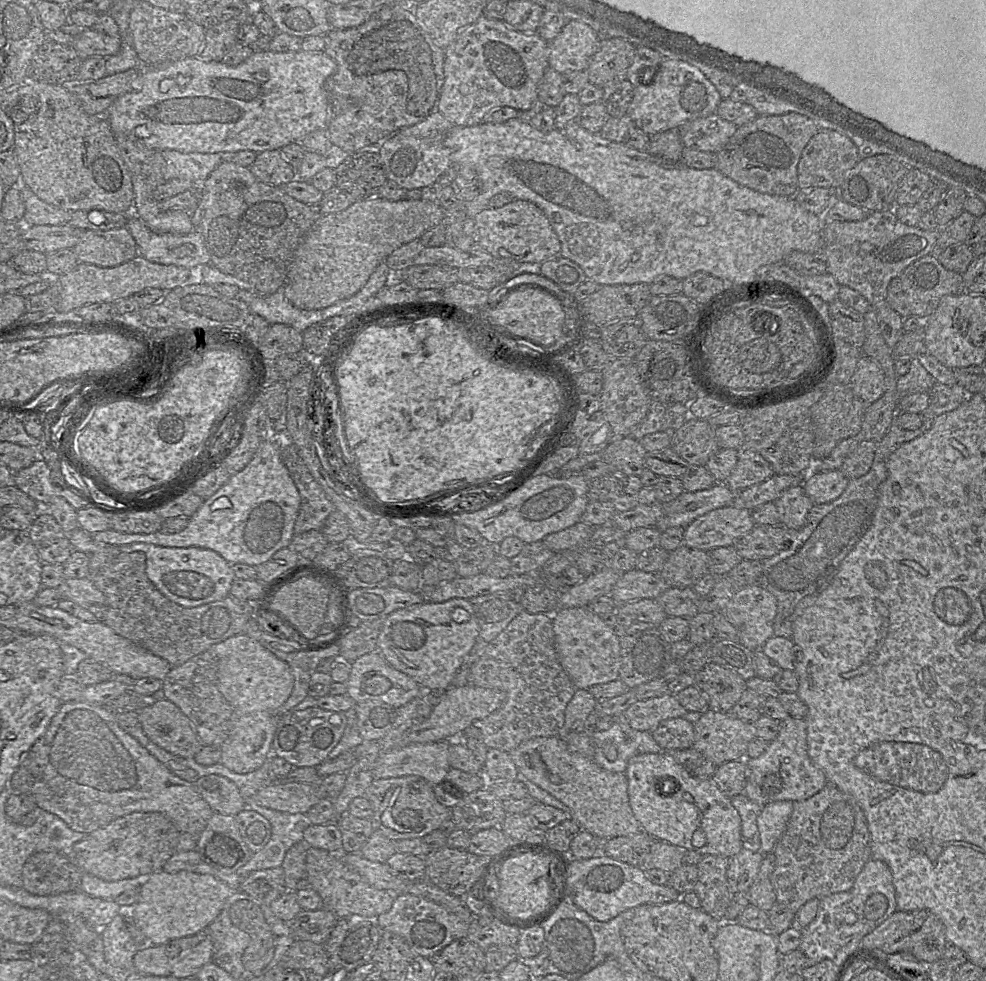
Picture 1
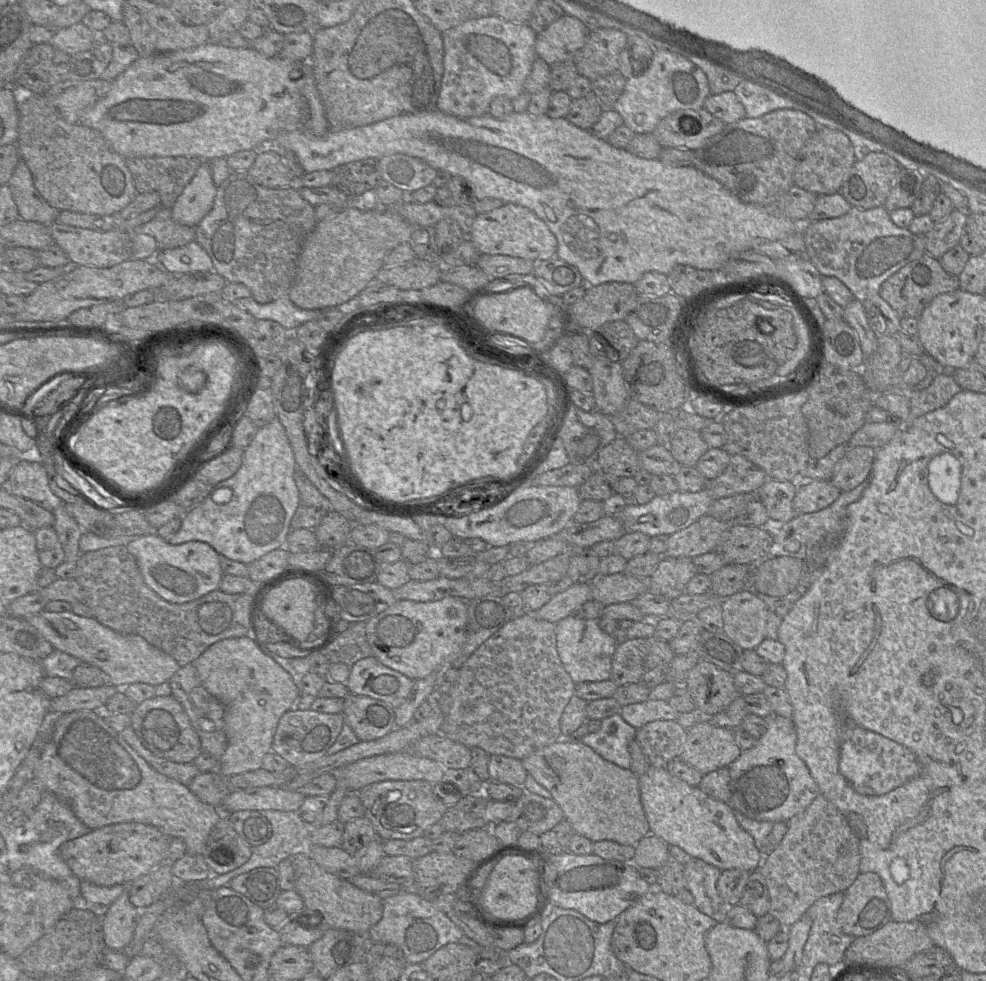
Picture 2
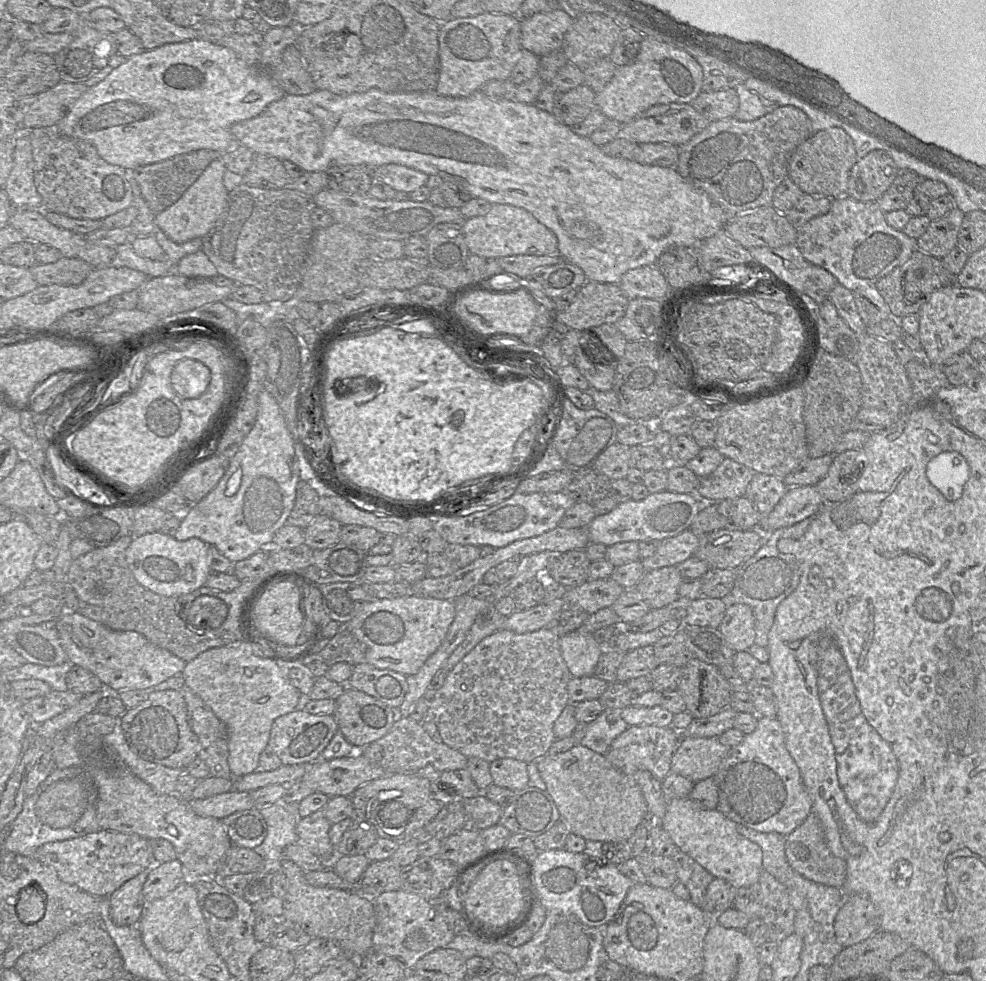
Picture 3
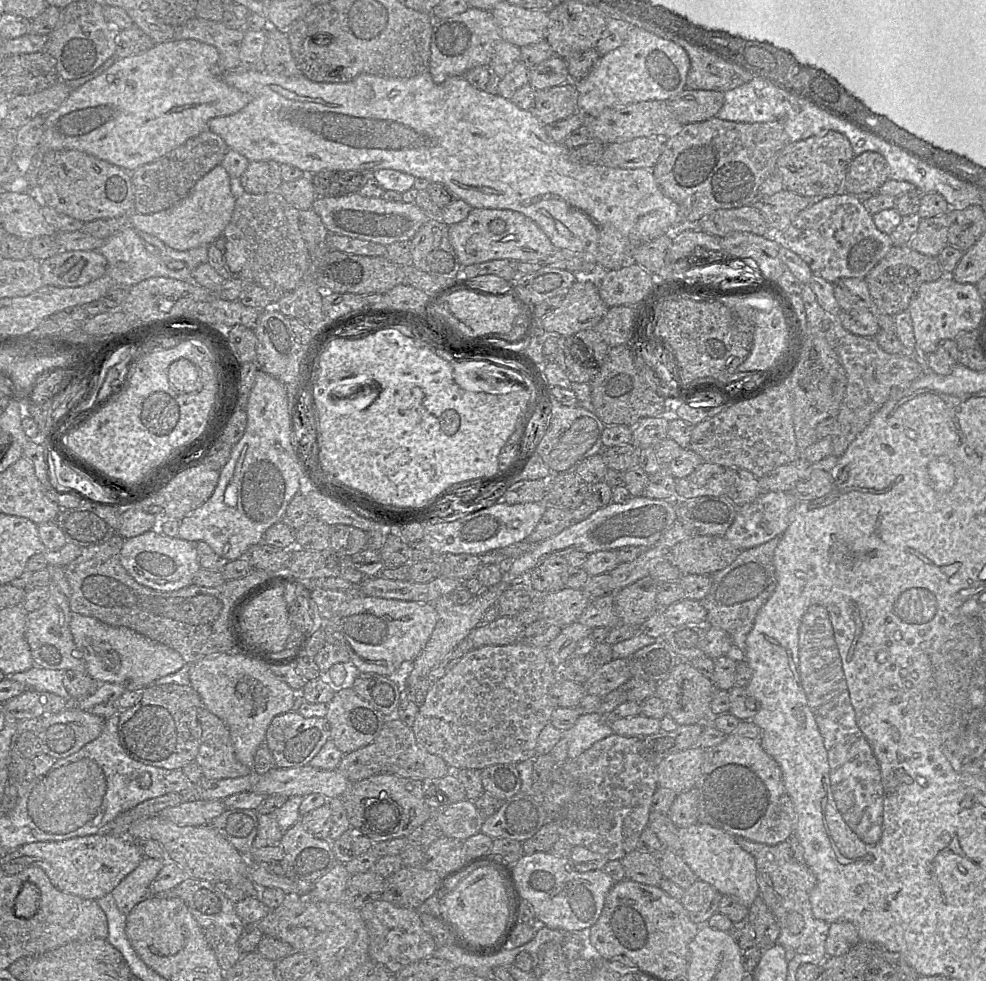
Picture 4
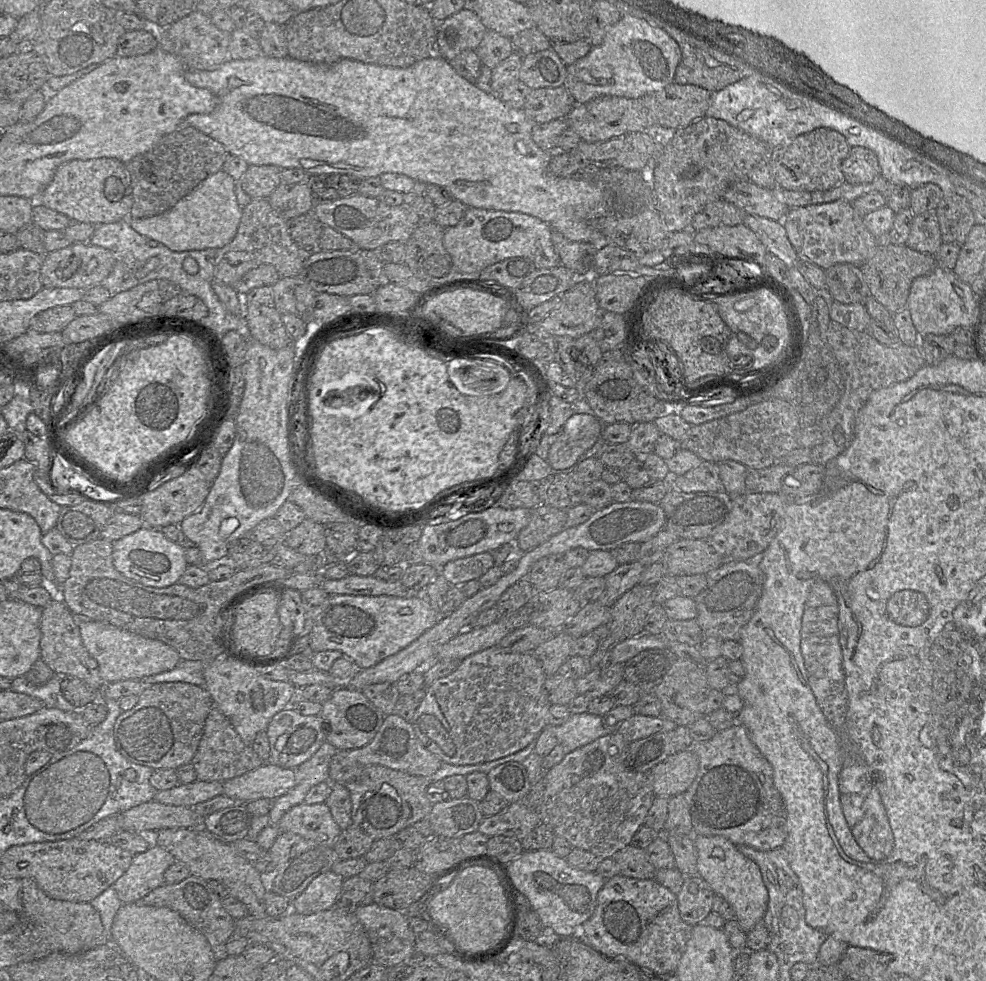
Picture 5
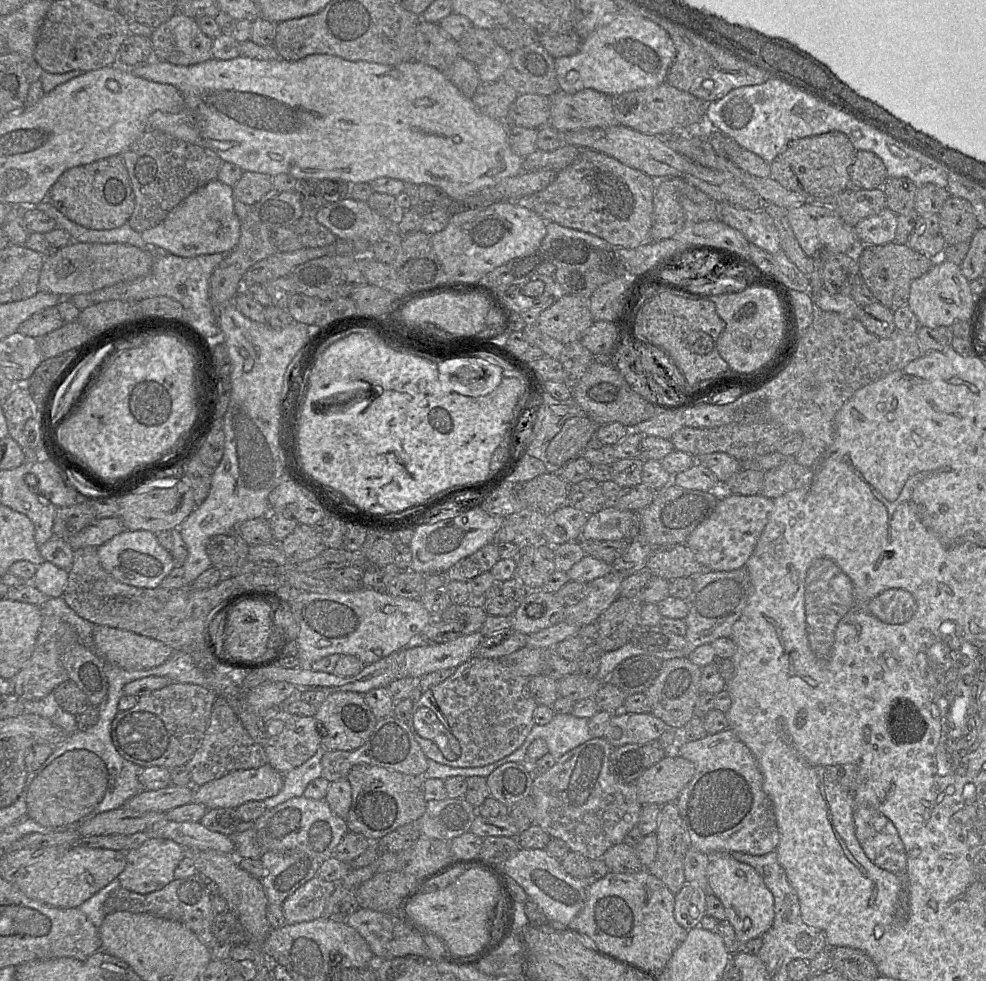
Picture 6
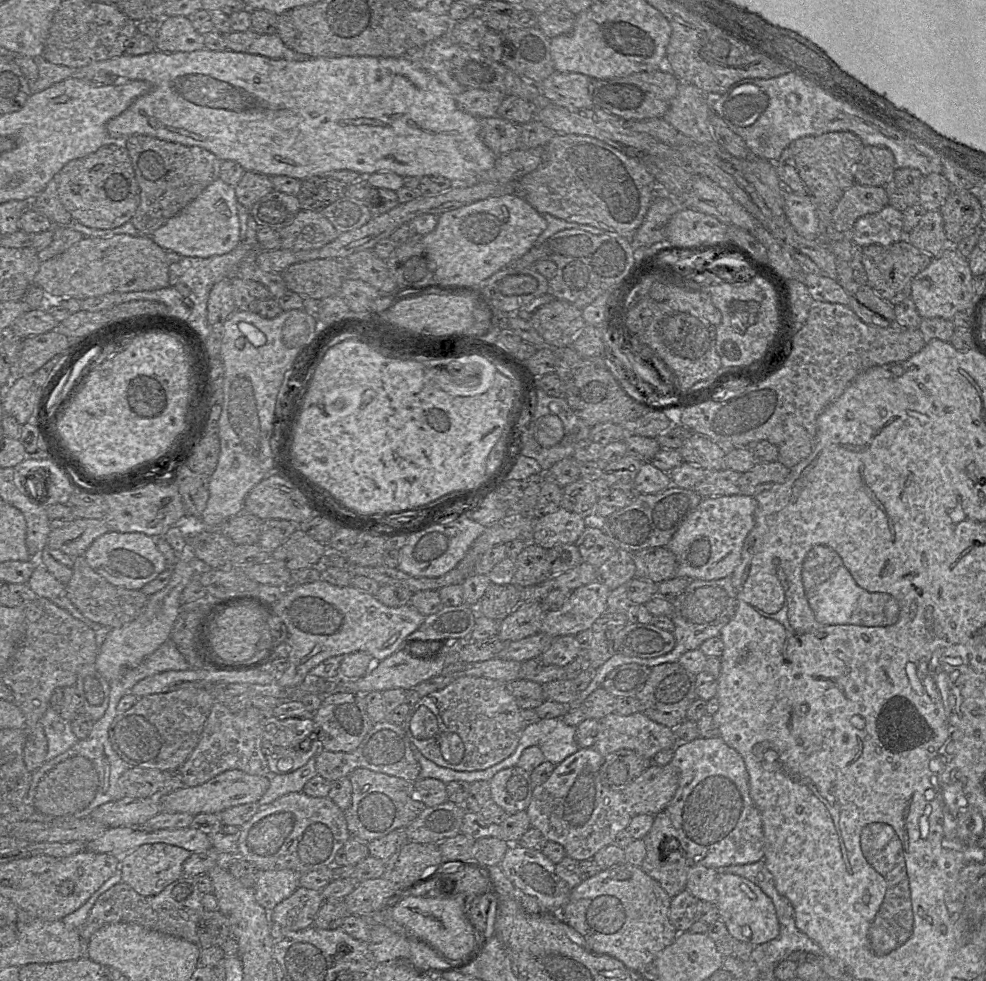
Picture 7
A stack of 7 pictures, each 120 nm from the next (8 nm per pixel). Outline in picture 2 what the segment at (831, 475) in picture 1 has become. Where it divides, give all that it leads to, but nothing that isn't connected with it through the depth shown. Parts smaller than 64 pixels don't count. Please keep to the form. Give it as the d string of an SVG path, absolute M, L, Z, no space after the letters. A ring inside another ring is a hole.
M830 480L800 481L793 498L793 508L797 515L816 512L831 505L840 493Z

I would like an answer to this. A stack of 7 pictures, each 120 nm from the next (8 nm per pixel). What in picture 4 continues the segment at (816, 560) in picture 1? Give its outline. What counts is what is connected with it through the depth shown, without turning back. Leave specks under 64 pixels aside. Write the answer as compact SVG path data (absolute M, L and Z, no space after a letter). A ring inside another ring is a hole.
M780 536L741 551L730 565L711 574L711 588L700 600L707 612L706 625L725 630L733 644L744 652L746 652L747 635L754 625L755 618L777 586L774 551L779 541Z

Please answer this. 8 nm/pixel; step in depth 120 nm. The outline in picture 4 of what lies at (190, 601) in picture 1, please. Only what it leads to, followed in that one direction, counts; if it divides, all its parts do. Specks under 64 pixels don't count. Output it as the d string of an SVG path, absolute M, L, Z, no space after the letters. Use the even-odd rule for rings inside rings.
M159 526L136 537L125 539L120 560L126 571L141 585L158 591L175 591L192 584L193 577L201 568L198 561L196 543L179 537L171 538L160 531Z

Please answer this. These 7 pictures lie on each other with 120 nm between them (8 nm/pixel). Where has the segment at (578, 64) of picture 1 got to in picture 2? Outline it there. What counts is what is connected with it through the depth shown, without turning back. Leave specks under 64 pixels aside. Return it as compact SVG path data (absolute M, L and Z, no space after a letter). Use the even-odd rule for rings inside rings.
M564 15L542 32L535 41L535 52L549 66L569 62L585 44L590 31L578 19Z

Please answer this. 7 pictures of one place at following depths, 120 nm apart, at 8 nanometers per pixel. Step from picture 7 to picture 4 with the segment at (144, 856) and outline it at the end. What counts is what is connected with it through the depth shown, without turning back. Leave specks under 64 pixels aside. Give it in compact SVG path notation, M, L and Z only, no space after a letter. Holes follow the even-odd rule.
M144 857L138 867L128 874L111 892L119 911L128 915L139 903L152 897L152 883L165 860Z

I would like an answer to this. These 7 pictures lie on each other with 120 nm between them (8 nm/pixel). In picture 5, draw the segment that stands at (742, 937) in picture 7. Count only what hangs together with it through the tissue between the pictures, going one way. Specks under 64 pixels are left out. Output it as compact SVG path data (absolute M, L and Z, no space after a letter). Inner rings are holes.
M697 835L693 841L698 856L697 875L707 882L715 895L723 897L731 905L740 927L748 933L763 920L768 907L769 895L758 865L741 854L726 837Z

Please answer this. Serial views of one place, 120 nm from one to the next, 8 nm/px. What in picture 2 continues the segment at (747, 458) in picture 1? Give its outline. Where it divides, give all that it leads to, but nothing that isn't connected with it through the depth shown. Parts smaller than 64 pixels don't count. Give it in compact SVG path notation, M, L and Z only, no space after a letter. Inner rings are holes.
M732 455L725 471L708 481L705 489L717 500L741 493L756 493L767 480L760 467L741 455Z

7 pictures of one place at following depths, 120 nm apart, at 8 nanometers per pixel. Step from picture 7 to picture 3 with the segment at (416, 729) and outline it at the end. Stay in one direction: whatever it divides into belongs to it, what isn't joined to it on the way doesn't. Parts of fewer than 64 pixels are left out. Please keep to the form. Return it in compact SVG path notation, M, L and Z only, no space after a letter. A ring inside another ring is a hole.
M503 628L481 640L448 672L420 723L435 741L448 745L467 758L478 757L488 762L501 758L525 763L538 761L556 740L554 722L570 703L567 685L572 677L561 655L560 636L549 628L526 633Z

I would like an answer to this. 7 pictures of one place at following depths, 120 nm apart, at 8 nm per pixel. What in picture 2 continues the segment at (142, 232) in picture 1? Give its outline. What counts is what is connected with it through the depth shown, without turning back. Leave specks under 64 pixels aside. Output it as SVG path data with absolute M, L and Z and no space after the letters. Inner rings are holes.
M196 240L181 247L159 251L155 260L172 275L216 272L210 256Z

